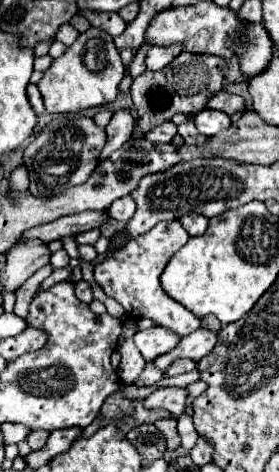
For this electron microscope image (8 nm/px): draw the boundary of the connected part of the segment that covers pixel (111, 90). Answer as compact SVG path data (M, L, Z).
M89 28L83 32L73 46L59 56L53 66L45 72L39 82L41 96L45 100L45 110L49 114L65 114L65 112L79 112L103 104L111 104L119 90L119 82L125 76L125 64L119 58L119 52L113 44L113 36L103 30Z

